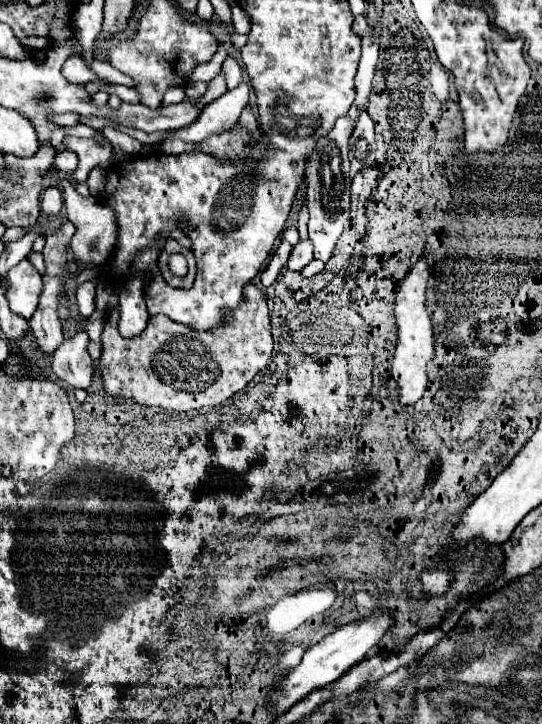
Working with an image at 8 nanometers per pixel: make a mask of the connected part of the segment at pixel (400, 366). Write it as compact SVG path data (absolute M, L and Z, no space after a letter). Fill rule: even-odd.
M420 258L414 268L408 272L404 282L396 290L394 298L394 316L398 326L398 340L396 340L396 352L392 358L392 378L398 384L398 400L402 406L416 404L428 384L426 378L426 364L434 356L434 332L432 332L432 320L426 310L426 280L428 280L428 264L424 258Z

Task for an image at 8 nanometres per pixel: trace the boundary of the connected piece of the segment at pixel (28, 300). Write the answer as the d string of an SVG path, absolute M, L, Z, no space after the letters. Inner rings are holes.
M24 258L6 274L2 286L6 290L6 300L12 314L30 320L38 308L38 298L42 294L42 278L36 268Z

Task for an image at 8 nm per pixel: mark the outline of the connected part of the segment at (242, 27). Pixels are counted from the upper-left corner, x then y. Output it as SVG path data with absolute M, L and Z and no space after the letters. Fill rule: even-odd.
M238 4L231 6L231 12L231 20L236 31L240 34L249 34L251 30L251 20L246 12L242 10Z

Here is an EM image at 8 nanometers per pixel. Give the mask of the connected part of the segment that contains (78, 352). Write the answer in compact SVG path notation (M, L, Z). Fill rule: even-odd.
M84 330L84 334L76 332L74 336L68 336L52 354L54 374L72 388L88 390L92 382L94 362L86 346L88 346L88 334Z

